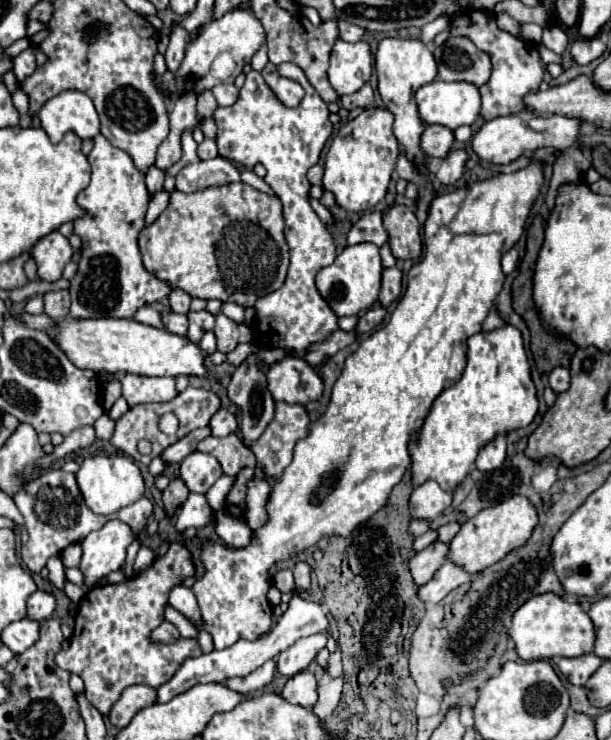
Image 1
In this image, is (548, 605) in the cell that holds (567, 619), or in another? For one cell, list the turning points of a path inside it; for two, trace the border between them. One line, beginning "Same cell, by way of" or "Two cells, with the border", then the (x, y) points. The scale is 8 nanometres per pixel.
Same cell, by way of (556, 615)

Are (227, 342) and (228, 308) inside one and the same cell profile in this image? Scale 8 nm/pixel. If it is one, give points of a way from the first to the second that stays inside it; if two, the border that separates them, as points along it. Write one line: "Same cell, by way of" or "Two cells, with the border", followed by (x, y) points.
Two cells, with the border (221, 311), (235, 323), (245, 323)

